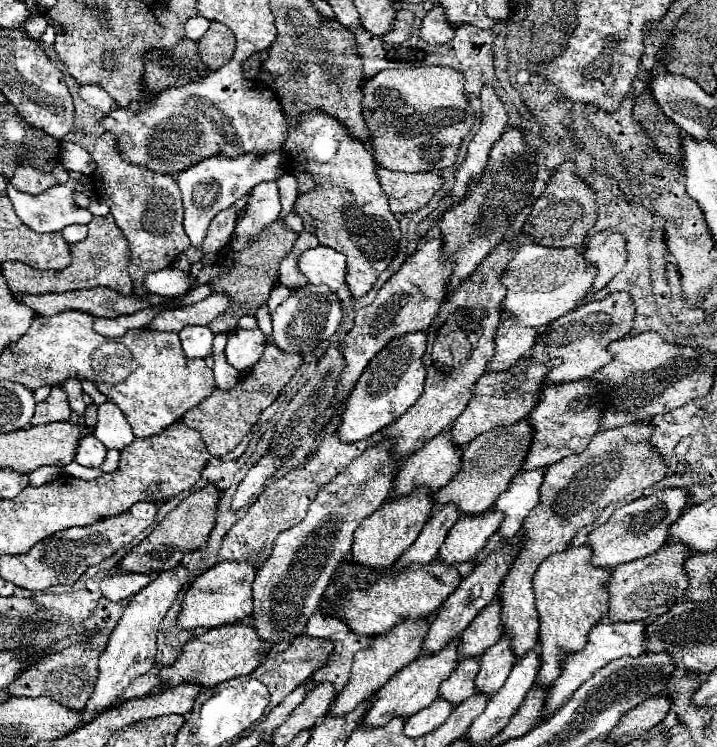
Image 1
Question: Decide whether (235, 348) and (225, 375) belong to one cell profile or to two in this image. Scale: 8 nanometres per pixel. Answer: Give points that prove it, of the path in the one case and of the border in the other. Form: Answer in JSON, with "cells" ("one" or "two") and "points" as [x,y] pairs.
{"cells":"two","points":[[228,334],[228,340],[225,346],[226,361],[232,367],[235,367],[237,370],[242,372]]}

